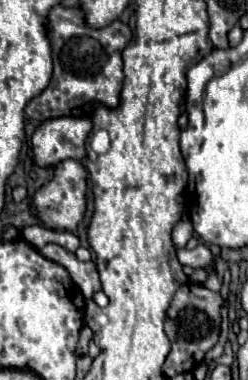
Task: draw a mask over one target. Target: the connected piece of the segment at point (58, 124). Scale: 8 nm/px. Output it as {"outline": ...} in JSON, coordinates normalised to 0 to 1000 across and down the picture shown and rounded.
{"outline":[[[206,311],[141,342],[133,405],[157,437],[214,437],[262,416],[335,421],[343,368],[367,347],[359,311]]]}

